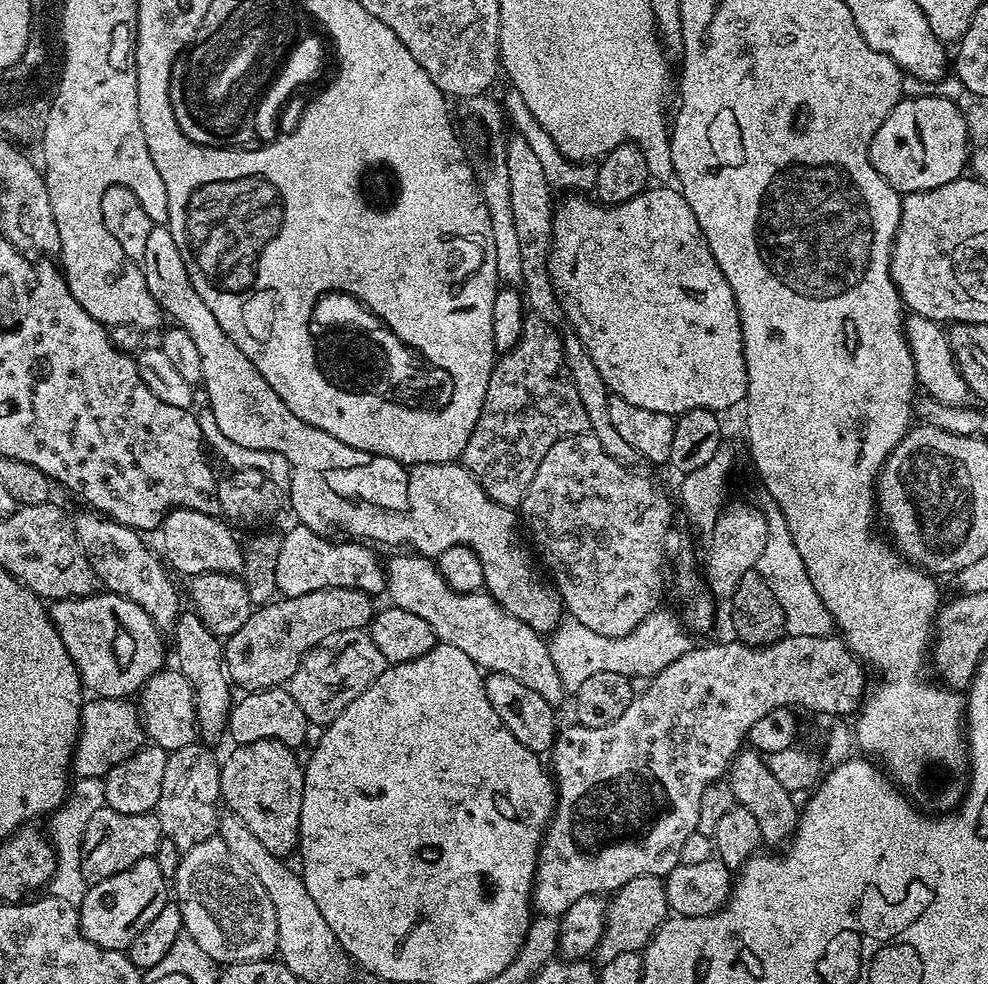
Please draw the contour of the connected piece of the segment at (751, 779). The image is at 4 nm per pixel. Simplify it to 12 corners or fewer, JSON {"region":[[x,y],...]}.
{"region":[[748,746],[726,773],[765,845],[796,833],[798,804]]}

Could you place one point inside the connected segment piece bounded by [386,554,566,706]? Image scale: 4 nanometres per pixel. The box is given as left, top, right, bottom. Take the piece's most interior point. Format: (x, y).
(474, 622)

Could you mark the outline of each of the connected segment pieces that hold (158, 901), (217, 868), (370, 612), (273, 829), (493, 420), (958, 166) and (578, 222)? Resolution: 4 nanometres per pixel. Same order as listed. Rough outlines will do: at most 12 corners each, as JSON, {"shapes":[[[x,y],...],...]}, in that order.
{"shapes":[[[147,856],[78,906],[94,946],[124,952],[170,900]],[[219,838],[181,855],[174,903],[217,965],[267,960],[270,894]],[[310,590],[259,605],[223,641],[245,693],[287,685],[339,632],[367,629],[373,597]],[[277,740],[220,766],[227,811],[266,850],[300,842],[304,769]],[[529,315],[492,366],[464,467],[516,510],[588,431],[560,335]],[[901,98],[870,162],[901,194],[946,186],[968,168],[964,108]],[[672,186],[555,205],[548,273],[611,395],[748,394],[730,282]]]}

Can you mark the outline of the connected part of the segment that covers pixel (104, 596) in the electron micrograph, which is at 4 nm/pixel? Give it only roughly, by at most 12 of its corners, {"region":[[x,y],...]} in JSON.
{"region":[[130,598],[51,601],[81,685],[135,697],[165,667],[161,629]]}

